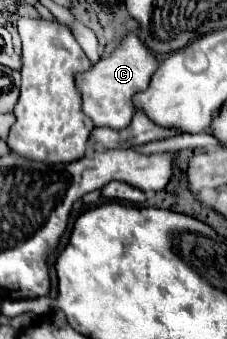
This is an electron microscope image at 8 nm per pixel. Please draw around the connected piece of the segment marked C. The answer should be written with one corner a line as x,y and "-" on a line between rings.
125,34
111,56
99,60
95,66
91,66
89,72
77,76
77,88
83,96
83,112
93,120
95,126
107,126
115,130
127,128
135,114
133,96
149,86
149,78
153,76
157,66
159,58
149,52
149,48
137,38
137,34

